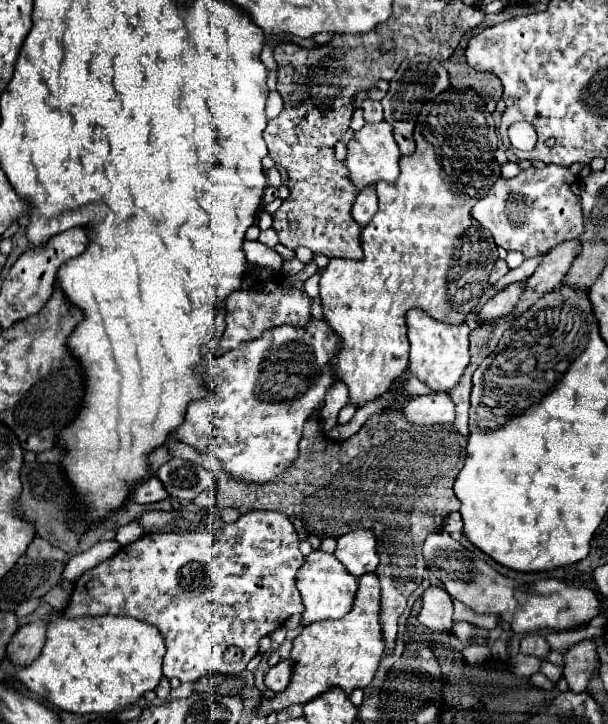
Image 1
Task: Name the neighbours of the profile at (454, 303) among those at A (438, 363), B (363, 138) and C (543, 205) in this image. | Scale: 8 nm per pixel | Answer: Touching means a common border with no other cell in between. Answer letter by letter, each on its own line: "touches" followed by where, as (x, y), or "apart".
A: touches (432, 318)
B: touches (398, 174)
C: touches (480, 199)

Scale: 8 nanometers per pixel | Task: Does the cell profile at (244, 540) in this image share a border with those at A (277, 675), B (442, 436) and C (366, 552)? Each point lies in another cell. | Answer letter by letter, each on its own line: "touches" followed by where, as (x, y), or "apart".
A: apart
B: touches (268, 509)
C: apart

